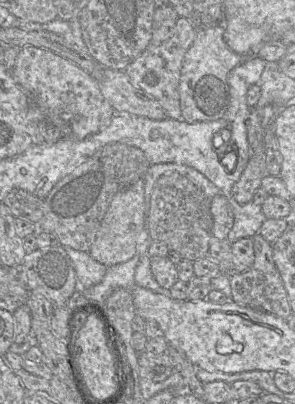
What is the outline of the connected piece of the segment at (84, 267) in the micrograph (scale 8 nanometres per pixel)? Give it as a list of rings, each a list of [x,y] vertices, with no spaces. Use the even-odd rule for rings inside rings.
[[[63,247],[68,254],[77,277],[77,290],[92,287],[103,279],[107,267],[89,254],[89,252],[79,251],[70,247]]]

